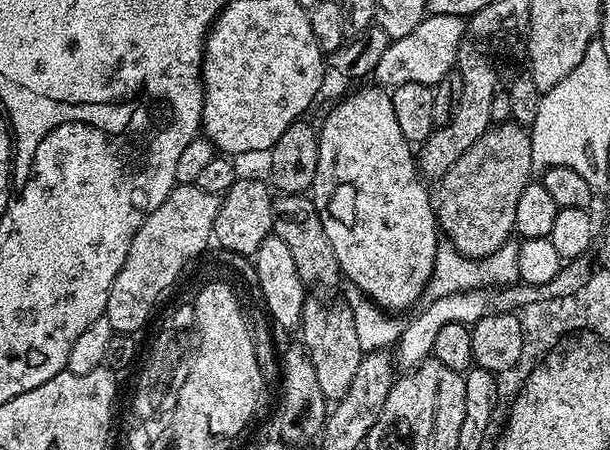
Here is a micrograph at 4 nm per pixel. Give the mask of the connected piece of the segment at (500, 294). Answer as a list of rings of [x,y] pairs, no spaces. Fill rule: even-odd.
[[[578,257],[568,261],[562,266],[562,269],[557,271],[557,275],[553,279],[547,283],[541,283],[540,286],[512,283],[490,289],[470,289],[469,291],[428,300],[426,302],[428,305],[404,327],[403,334],[399,337],[399,346],[393,349],[393,360],[396,366],[400,370],[410,371],[416,369],[421,362],[428,360],[433,351],[433,342],[437,336],[437,331],[441,331],[441,327],[445,327],[445,323],[461,323],[470,327],[491,313],[515,313],[525,308],[529,303],[537,303],[538,300],[557,299],[561,295],[573,295],[573,291],[585,287],[585,283],[591,278],[593,265],[590,265],[589,262],[587,257]]]

